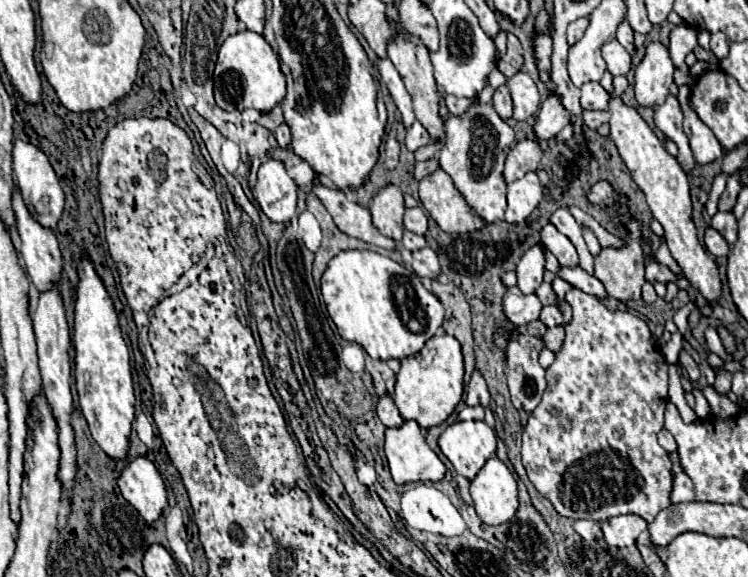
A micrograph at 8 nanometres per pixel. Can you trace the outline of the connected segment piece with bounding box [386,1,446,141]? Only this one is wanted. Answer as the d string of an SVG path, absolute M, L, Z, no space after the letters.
M400 1L386 3L386 19L394 25L394 35L388 41L388 57L394 63L396 71L400 73L400 77L402 77L402 81L404 81L404 85L406 85L406 89L408 89L412 101L414 101L416 119L424 125L424 129L428 131L432 141L444 141L446 135L444 135L444 119L440 117L440 93L438 93L438 87L436 87L436 81L434 81L434 75L432 75L432 63L428 59L428 49L424 47L420 37L412 35L410 31L406 31L402 27L398 3Z

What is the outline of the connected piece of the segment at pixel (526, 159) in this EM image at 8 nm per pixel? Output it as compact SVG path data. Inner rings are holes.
M530 139L518 141L508 151L506 165L504 165L504 181L512 183L530 171L536 171L540 165L540 157L542 157L542 151L536 141L530 141Z

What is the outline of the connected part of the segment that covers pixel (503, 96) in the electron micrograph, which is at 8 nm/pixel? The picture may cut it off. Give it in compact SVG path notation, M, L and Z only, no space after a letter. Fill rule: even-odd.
M500 85L494 93L494 109L502 119L512 119L512 99L506 85Z

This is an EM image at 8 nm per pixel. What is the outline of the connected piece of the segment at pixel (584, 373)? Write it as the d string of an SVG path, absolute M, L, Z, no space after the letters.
M572 287L566 293L566 301L572 307L572 321L564 325L564 331L566 331L564 343L556 353L556 361L546 369L548 389L546 389L540 405L530 413L528 425L522 433L522 463L526 467L528 479L546 499L550 499L554 509L564 517L606 521L616 515L638 515L646 523L652 523L662 509L672 505L672 501L670 501L672 461L670 461L670 455L658 445L658 431L664 429L664 407L668 403L668 363L660 351L660 345L656 343L654 335L650 333L648 325L640 317L636 317L628 311L624 311L624 313L622 311L608 311L598 297L588 295L576 287Z

